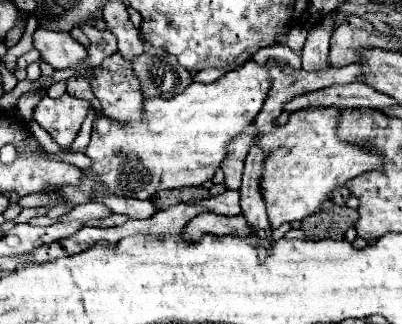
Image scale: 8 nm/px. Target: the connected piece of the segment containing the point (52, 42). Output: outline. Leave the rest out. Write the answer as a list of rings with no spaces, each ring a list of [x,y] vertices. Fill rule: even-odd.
[[[38,28],[34,32],[34,48],[40,50],[44,62],[48,62],[52,68],[58,70],[76,66],[88,58],[86,48],[66,32],[52,32]]]

